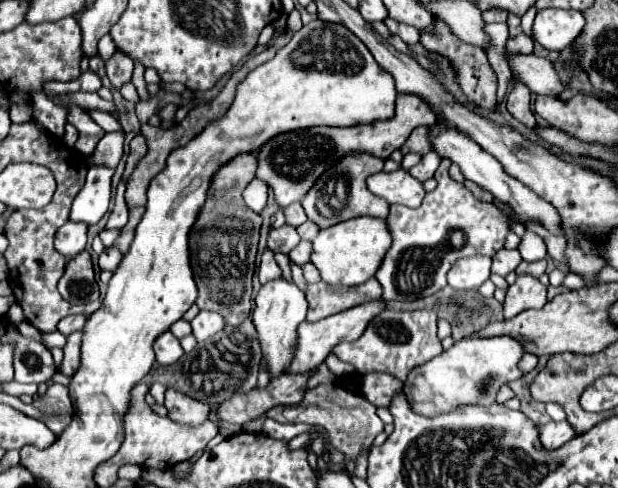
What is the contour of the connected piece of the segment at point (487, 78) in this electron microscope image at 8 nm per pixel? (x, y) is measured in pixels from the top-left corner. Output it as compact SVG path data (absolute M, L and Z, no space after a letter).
M435 18L435 28L429 28L427 32L421 32L421 40L419 40L429 52L437 52L441 56L447 56L455 70L457 70L457 80L465 92L465 96L469 100L473 100L475 104L479 104L481 108L491 108L497 104L497 74L491 68L487 54L483 48L475 48L463 40L459 40L451 28L447 28L447 24L443 24L443 20Z

